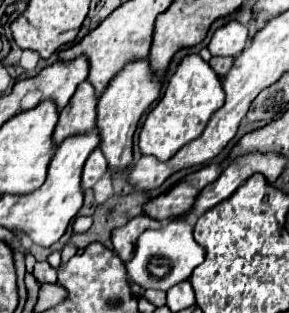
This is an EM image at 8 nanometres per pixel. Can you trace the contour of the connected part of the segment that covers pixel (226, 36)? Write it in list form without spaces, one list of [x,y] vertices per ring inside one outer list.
[[[230,21],[226,27],[218,29],[208,45],[212,57],[236,57],[248,41],[248,29],[238,23]]]

